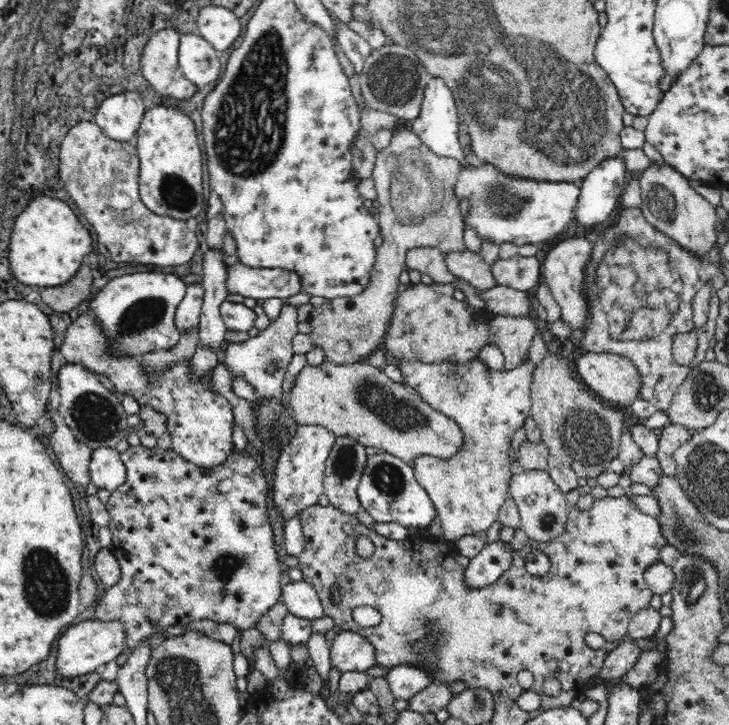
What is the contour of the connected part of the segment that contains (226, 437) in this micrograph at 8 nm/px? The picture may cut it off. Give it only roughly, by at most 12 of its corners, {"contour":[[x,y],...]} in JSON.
{"contour":[[92,314],[60,346],[68,364],[168,416],[172,450],[202,470],[234,452],[234,408],[190,358],[148,372],[116,356]]}

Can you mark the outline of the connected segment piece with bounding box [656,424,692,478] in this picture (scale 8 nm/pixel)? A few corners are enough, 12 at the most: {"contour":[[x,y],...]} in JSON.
{"contour":[[668,424],[660,434],[658,460],[664,476],[678,474],[674,458],[692,438],[692,430]]}

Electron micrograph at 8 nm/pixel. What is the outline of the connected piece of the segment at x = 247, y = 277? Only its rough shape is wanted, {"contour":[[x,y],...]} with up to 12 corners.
{"contour":[[228,266],[226,288],[252,300],[298,296],[290,270]]}

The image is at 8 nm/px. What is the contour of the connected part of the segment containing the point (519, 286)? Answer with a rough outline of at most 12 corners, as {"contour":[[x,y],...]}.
{"contour":[[518,254],[492,264],[498,286],[528,292],[538,286],[540,262]]}

